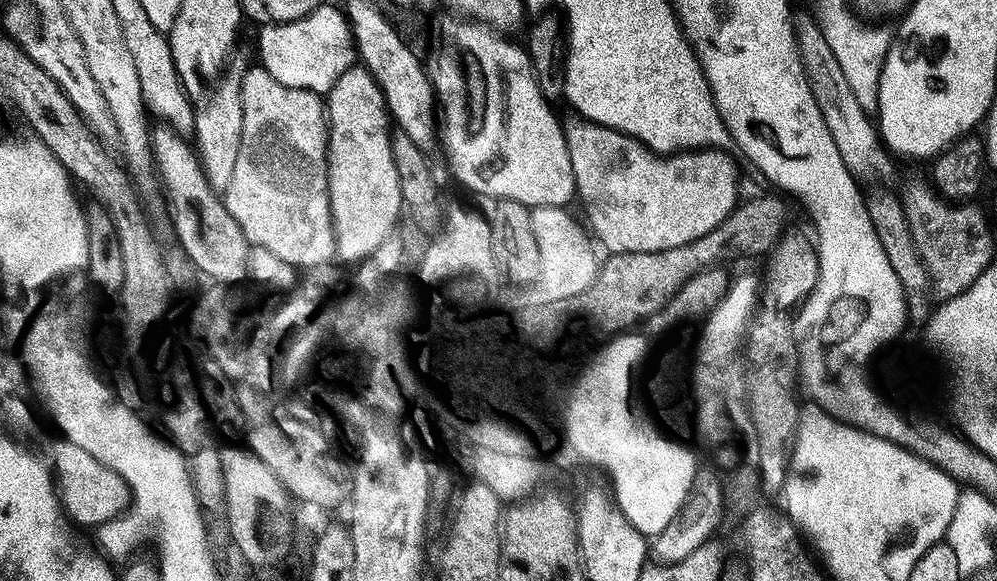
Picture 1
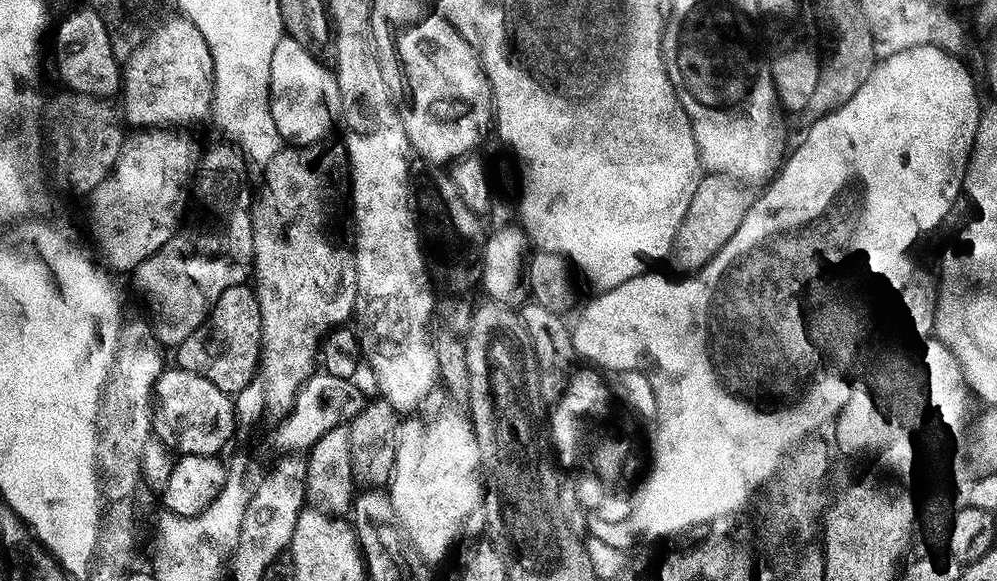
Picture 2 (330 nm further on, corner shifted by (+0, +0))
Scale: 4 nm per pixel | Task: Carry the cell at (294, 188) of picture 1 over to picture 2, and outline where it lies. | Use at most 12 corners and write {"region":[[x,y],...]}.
{"region":[[243,152],[203,153],[186,223],[134,269],[168,324],[253,275]]}

